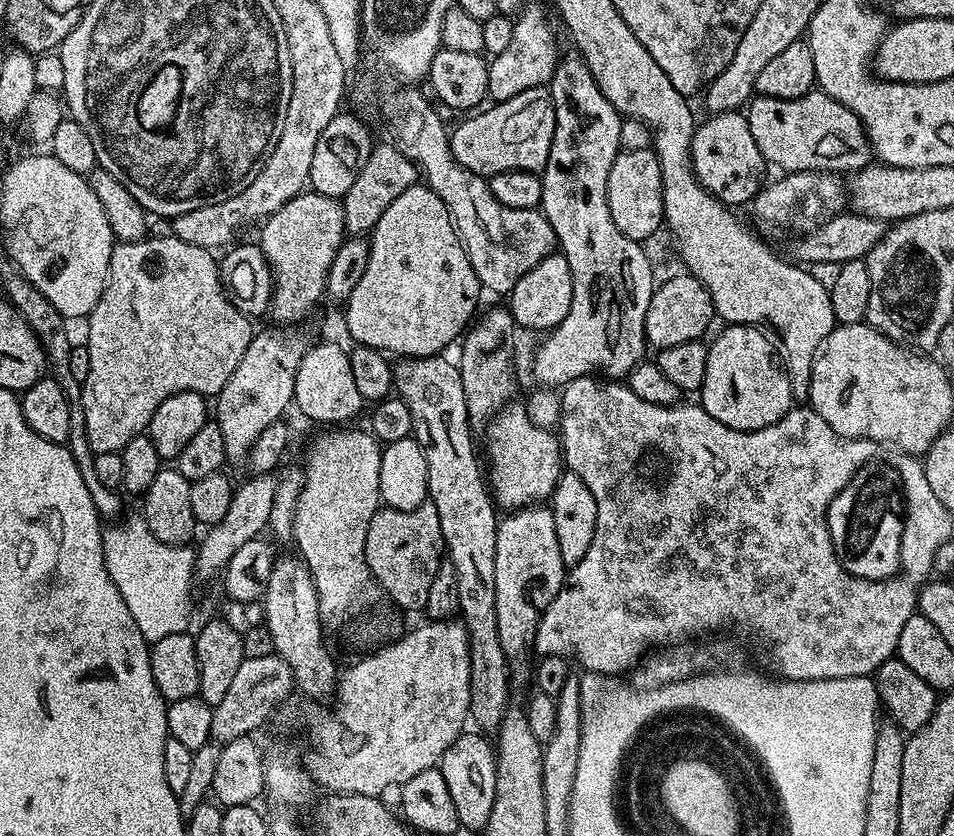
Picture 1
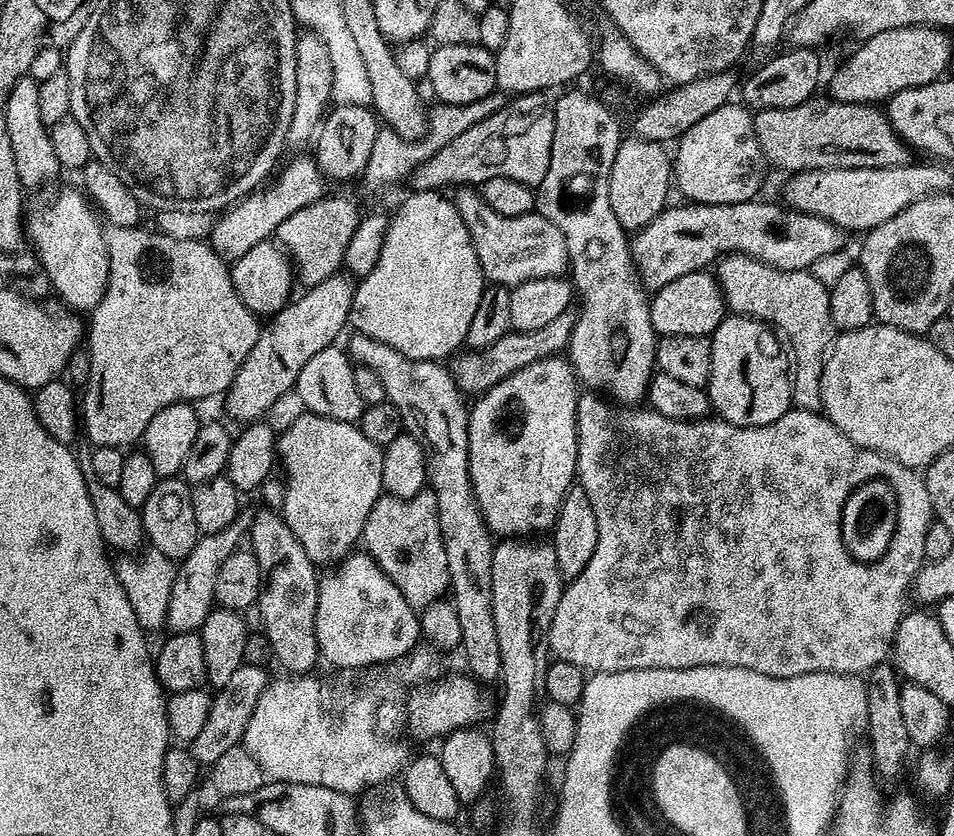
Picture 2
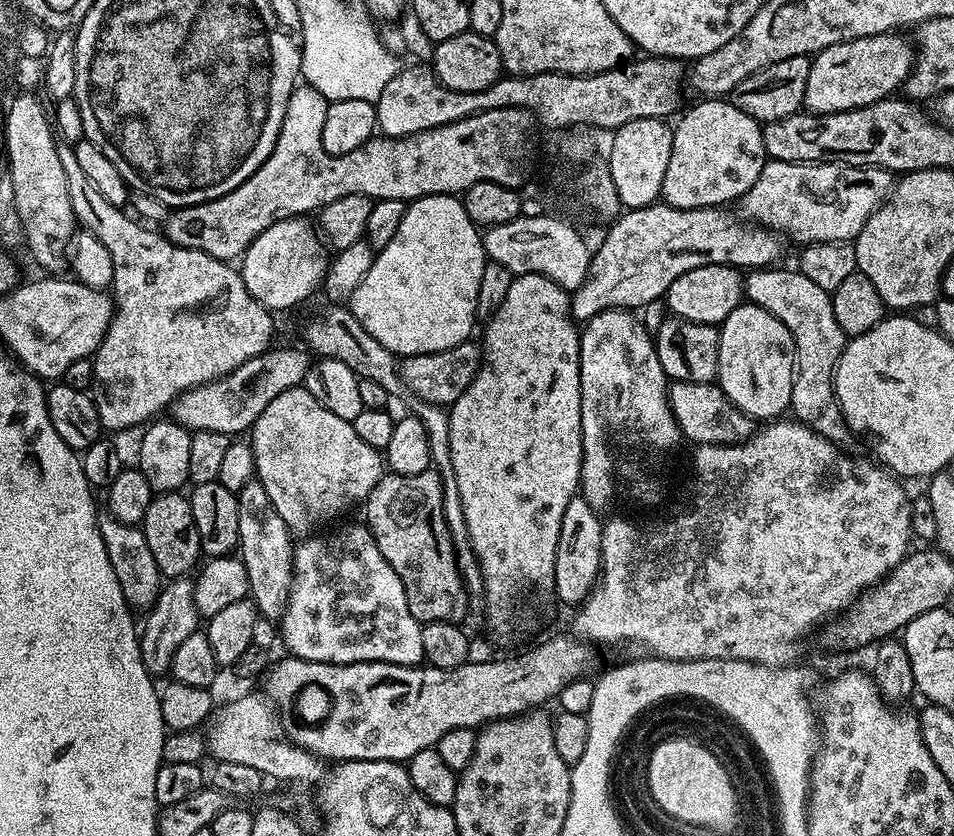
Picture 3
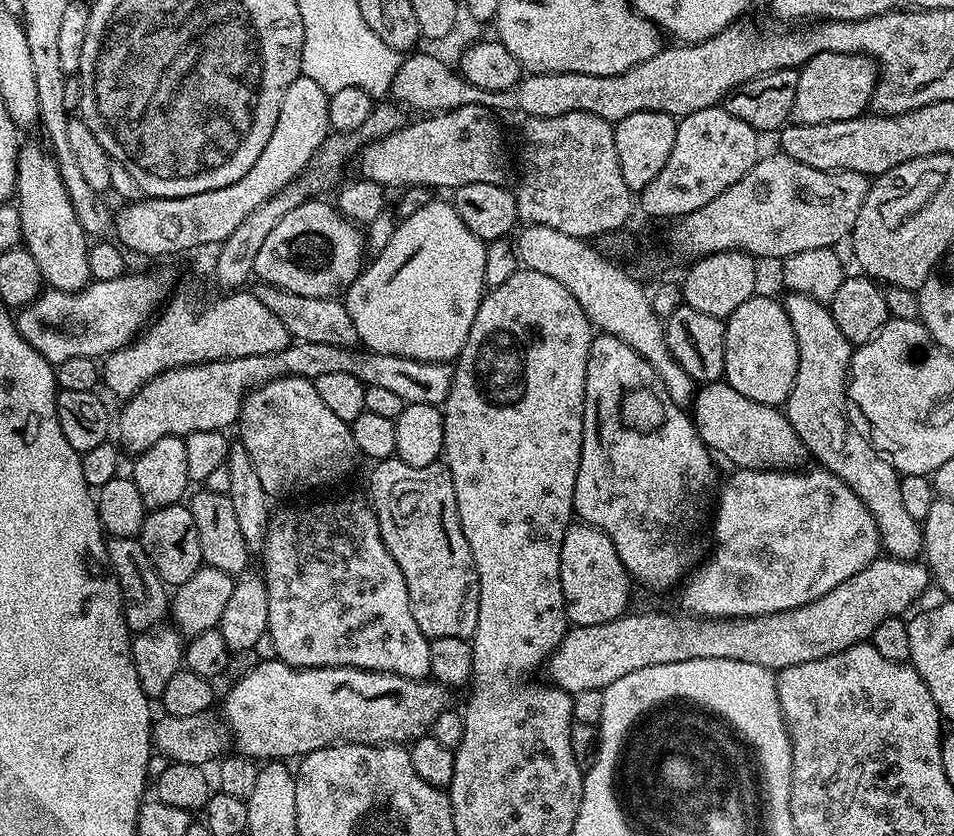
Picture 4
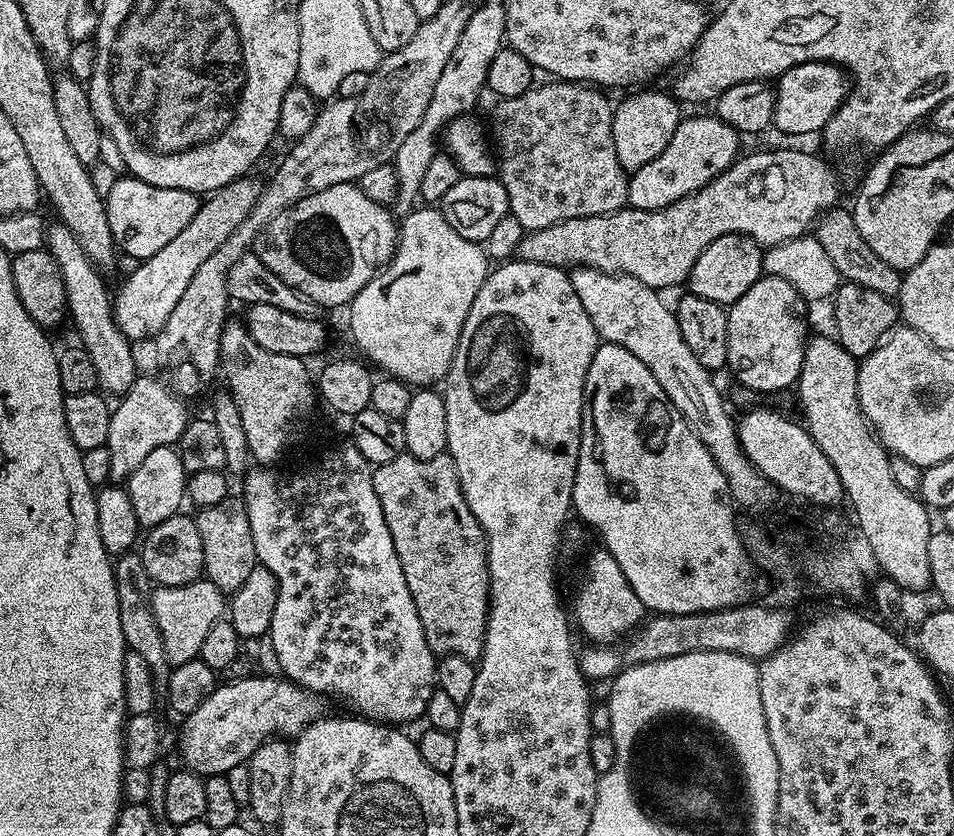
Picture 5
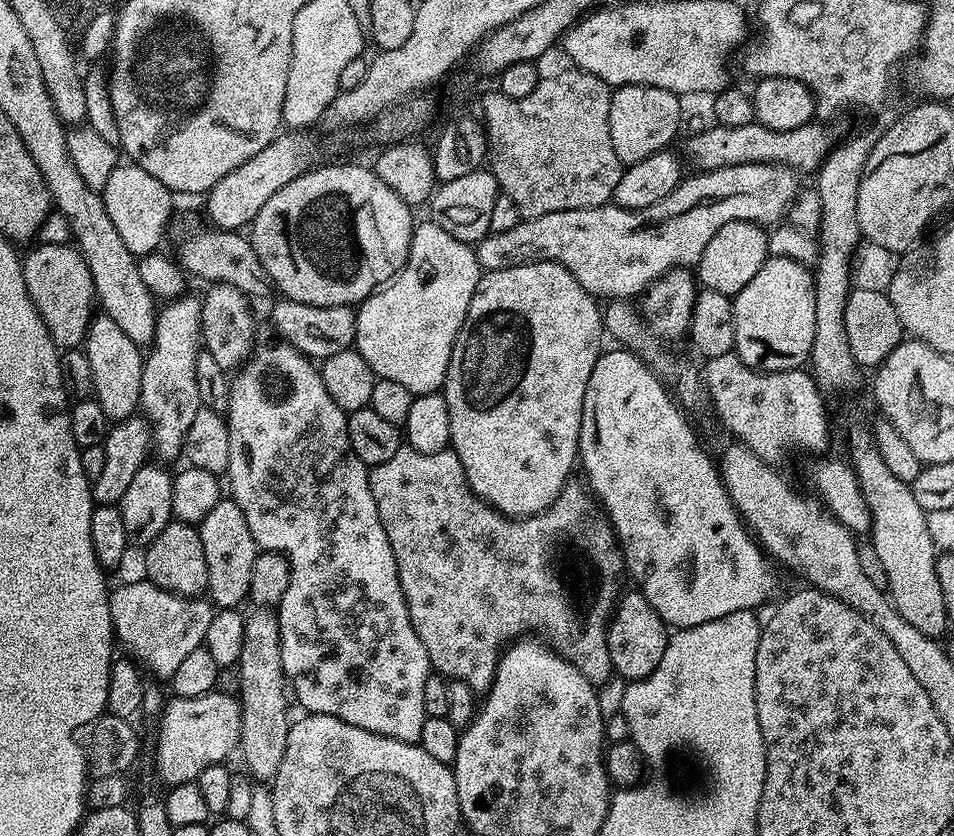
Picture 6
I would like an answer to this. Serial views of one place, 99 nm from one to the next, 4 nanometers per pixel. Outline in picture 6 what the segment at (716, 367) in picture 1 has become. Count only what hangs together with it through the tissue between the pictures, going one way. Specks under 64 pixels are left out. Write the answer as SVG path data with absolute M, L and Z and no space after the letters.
M771 256L765 260L762 270L742 286L732 301L734 306L735 353L746 366L759 372L781 372L791 368L804 368L809 363L814 346L814 298L816 281L805 265L788 257Z

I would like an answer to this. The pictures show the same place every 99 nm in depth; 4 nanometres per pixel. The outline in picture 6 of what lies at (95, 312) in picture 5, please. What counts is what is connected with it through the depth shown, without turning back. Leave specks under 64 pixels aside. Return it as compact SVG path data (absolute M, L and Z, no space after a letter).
M96 314L93 315L92 325L88 328L82 348L90 358L90 374L94 374L94 398L108 415L109 421L129 420L131 416L137 415L140 408L142 370L146 359L141 345L135 344L129 335L118 327L114 318Z

